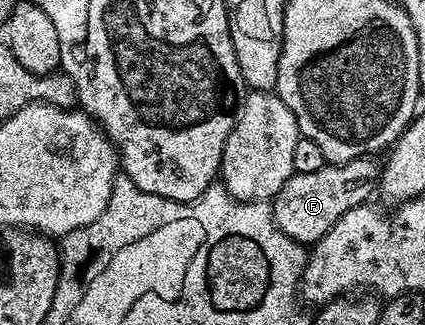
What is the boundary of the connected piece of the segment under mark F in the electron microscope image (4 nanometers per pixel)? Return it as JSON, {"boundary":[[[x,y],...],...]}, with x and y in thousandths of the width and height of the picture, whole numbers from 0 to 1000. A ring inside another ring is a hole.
{"boundary":[[[856,486],[852,492],[824,492],[809,505],[762,505],[755,523],[736,523],[736,535],[708,535],[696,529],[661,572],[661,585],[649,597],[642,618],[642,649],[647,655],[647,689],[668,714],[682,738],[715,757],[739,757],[758,726],[774,720],[774,708],[795,683],[821,646],[840,634],[866,625],[885,588],[896,538],[894,508],[880,505],[880,489]]]}

